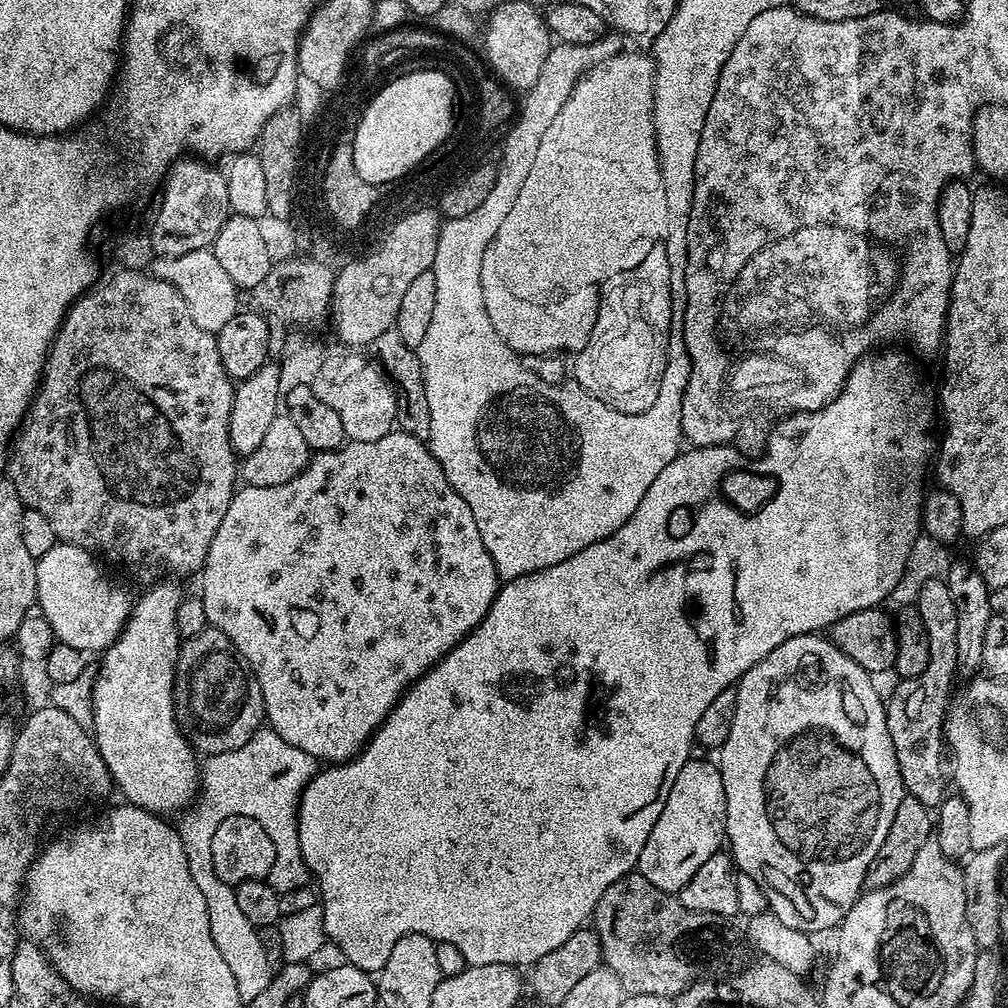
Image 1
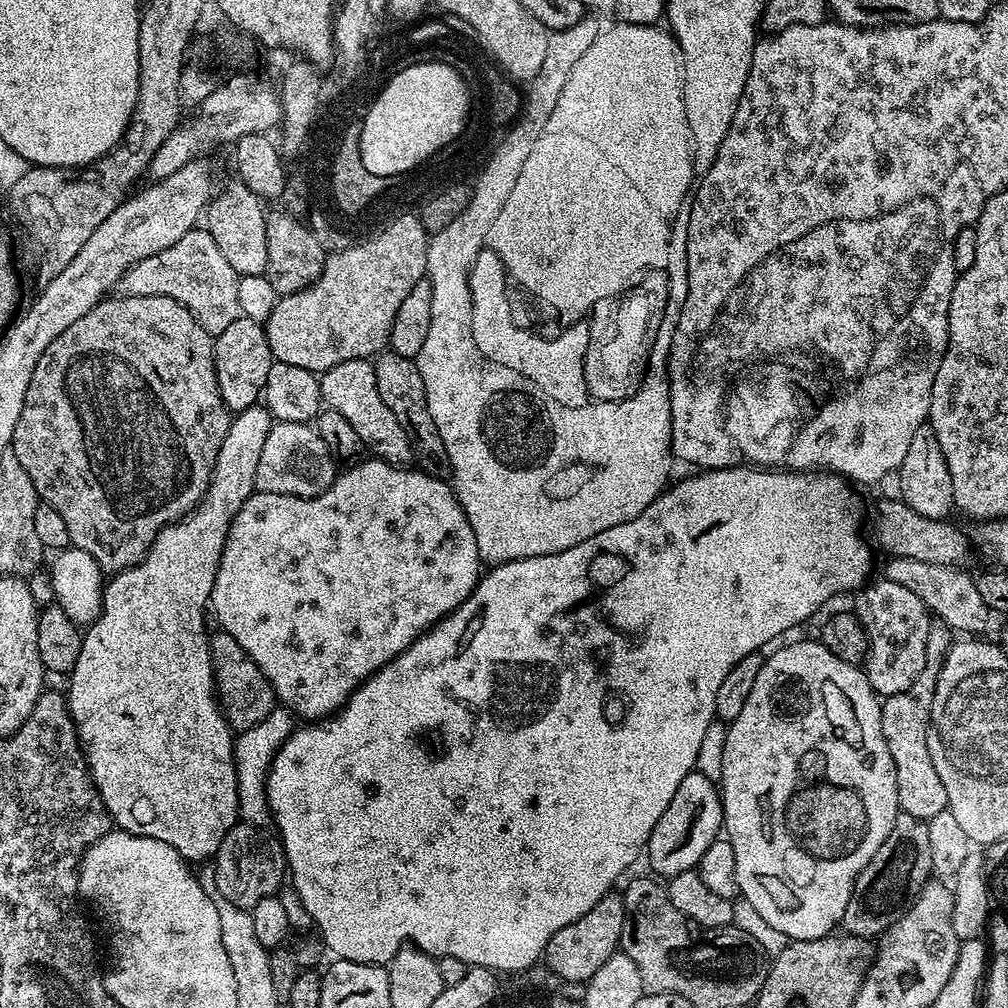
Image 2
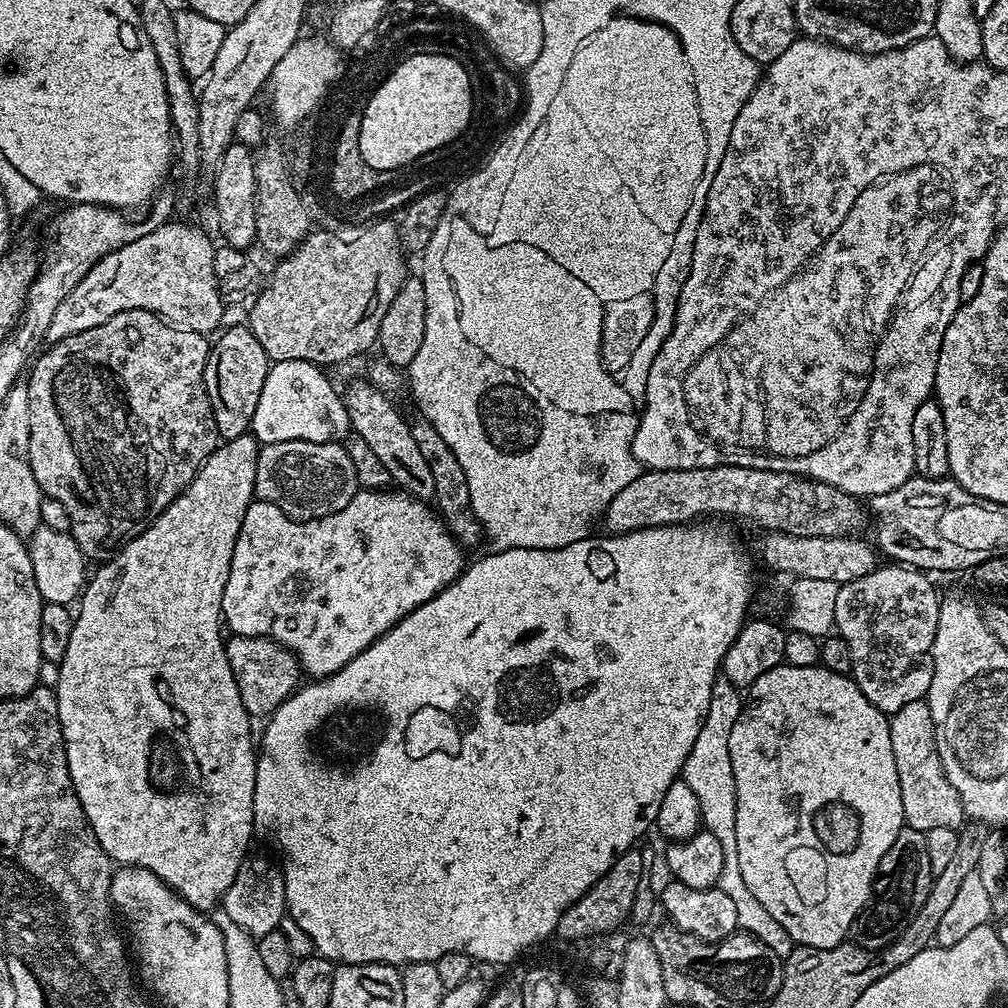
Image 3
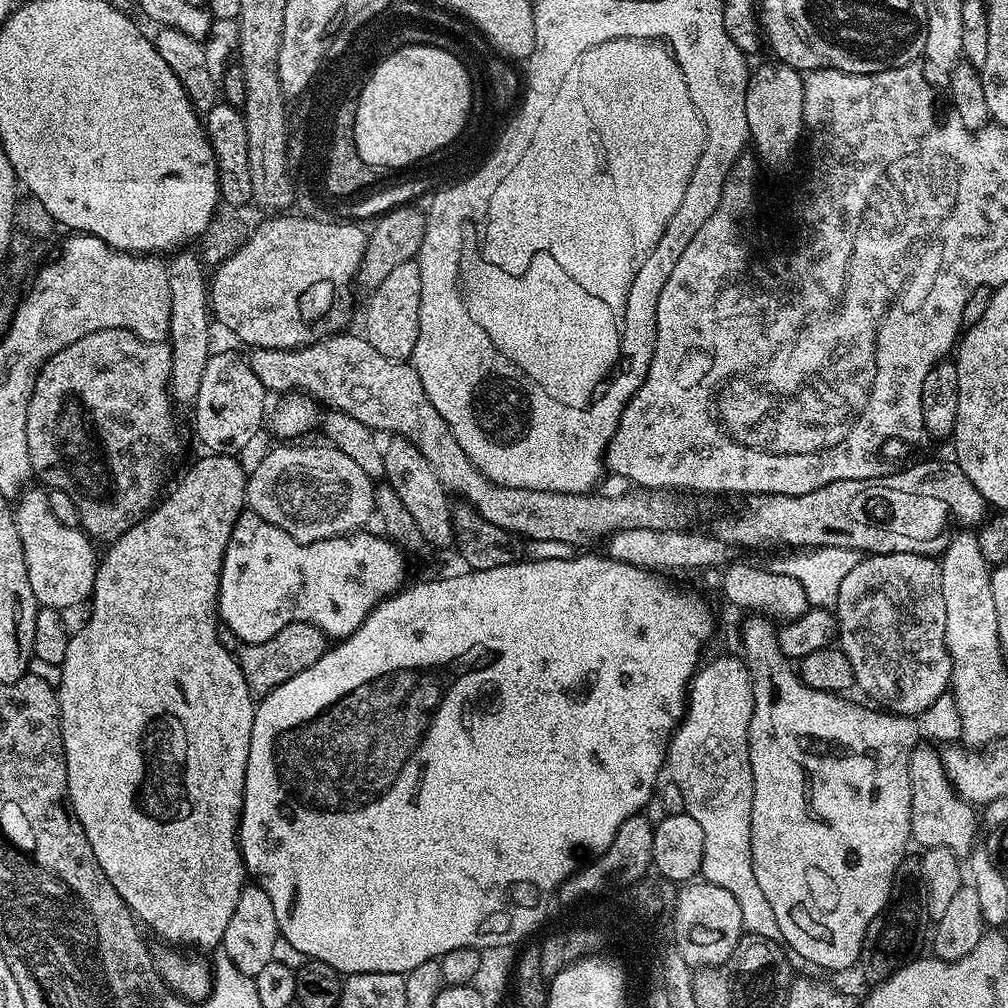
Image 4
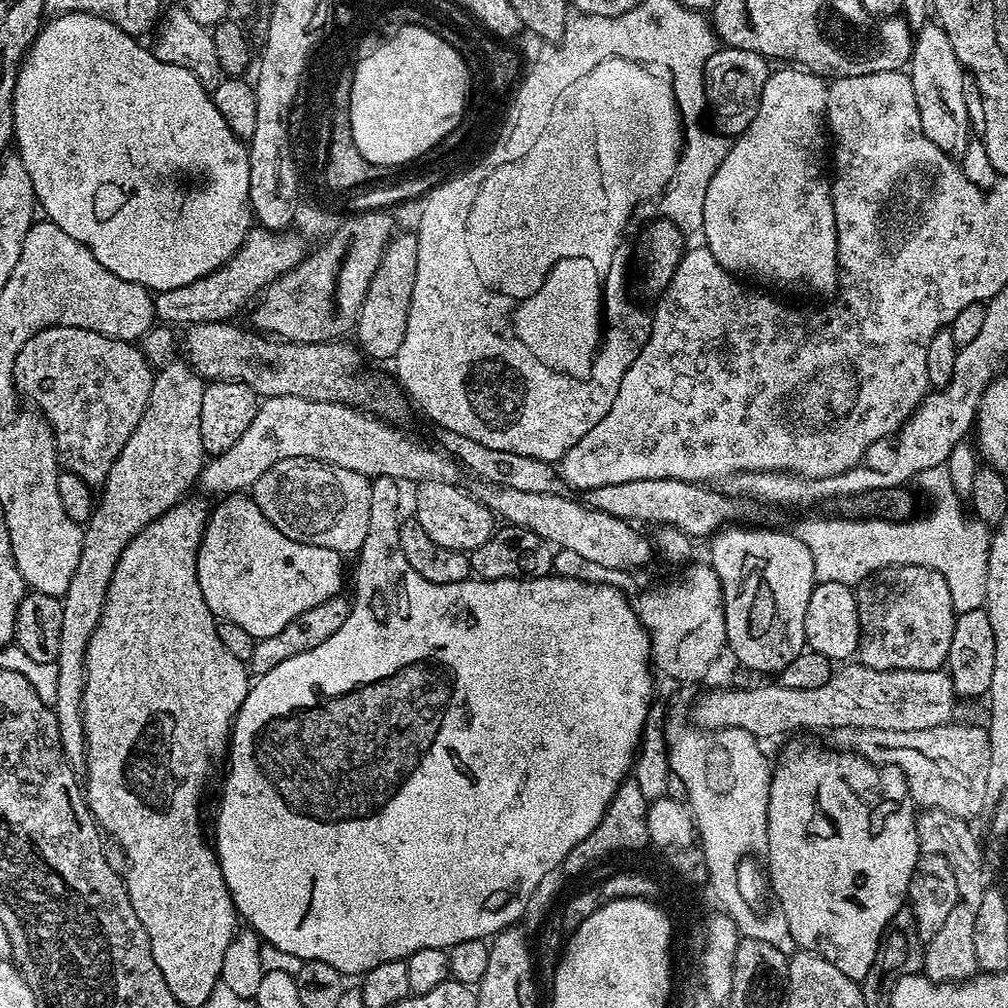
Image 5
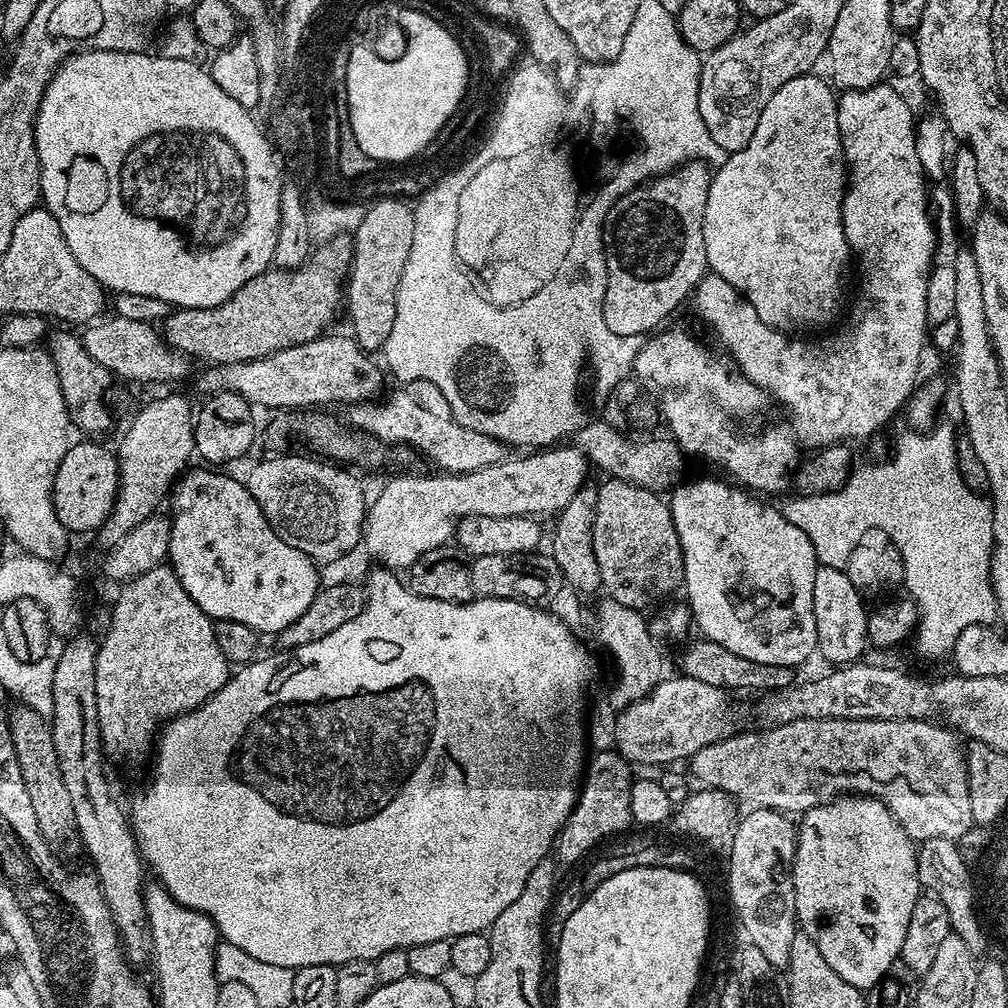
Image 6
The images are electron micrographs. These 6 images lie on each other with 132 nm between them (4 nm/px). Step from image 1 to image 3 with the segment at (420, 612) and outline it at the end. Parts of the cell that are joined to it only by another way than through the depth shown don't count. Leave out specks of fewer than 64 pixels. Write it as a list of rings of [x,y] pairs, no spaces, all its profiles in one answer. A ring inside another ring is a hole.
[[[358,490],[342,510],[303,522],[287,516],[281,508],[270,502],[253,499],[252,505],[246,510],[246,518],[242,518],[242,530],[238,530],[238,542],[234,542],[230,578],[226,578],[226,590],[222,594],[224,611],[222,620],[232,627],[233,633],[237,636],[271,636],[283,648],[288,648],[295,654],[301,669],[307,675],[309,672],[309,677],[333,676],[346,666],[346,662],[358,658],[362,650],[366,650],[379,636],[390,631],[399,620],[406,618],[418,606],[430,602],[430,598],[434,598],[443,588],[455,582],[466,567],[463,555],[465,556],[465,553],[460,543],[449,534],[443,519],[425,501],[417,500],[416,497],[399,490]]]

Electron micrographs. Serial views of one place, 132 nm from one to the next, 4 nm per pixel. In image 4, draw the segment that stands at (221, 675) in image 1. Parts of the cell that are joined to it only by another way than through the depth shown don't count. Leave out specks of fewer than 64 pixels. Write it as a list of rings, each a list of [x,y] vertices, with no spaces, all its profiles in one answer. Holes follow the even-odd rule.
[[[290,622],[290,626],[282,626],[278,634],[266,638],[266,642],[254,642],[241,647],[238,659],[242,678],[246,678],[246,686],[251,690],[253,697],[263,698],[278,686],[282,686],[282,682],[290,682],[294,674],[310,670],[329,647],[329,637],[325,636],[322,630],[318,630],[318,626],[306,622]]]

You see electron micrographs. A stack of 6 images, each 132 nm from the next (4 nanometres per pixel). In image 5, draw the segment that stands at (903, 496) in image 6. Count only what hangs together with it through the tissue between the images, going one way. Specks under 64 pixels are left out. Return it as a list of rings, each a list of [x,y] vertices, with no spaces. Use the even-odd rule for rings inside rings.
[[[945,466],[922,470],[918,483],[932,499],[932,509],[925,516],[917,515],[915,518],[897,521],[883,518],[827,520],[824,516],[816,516],[813,520],[798,521],[794,535],[812,555],[815,579],[821,584],[842,582],[855,586],[877,569],[924,566],[944,579],[956,613],[984,608],[989,525],[966,513],[965,505],[955,493]]]

